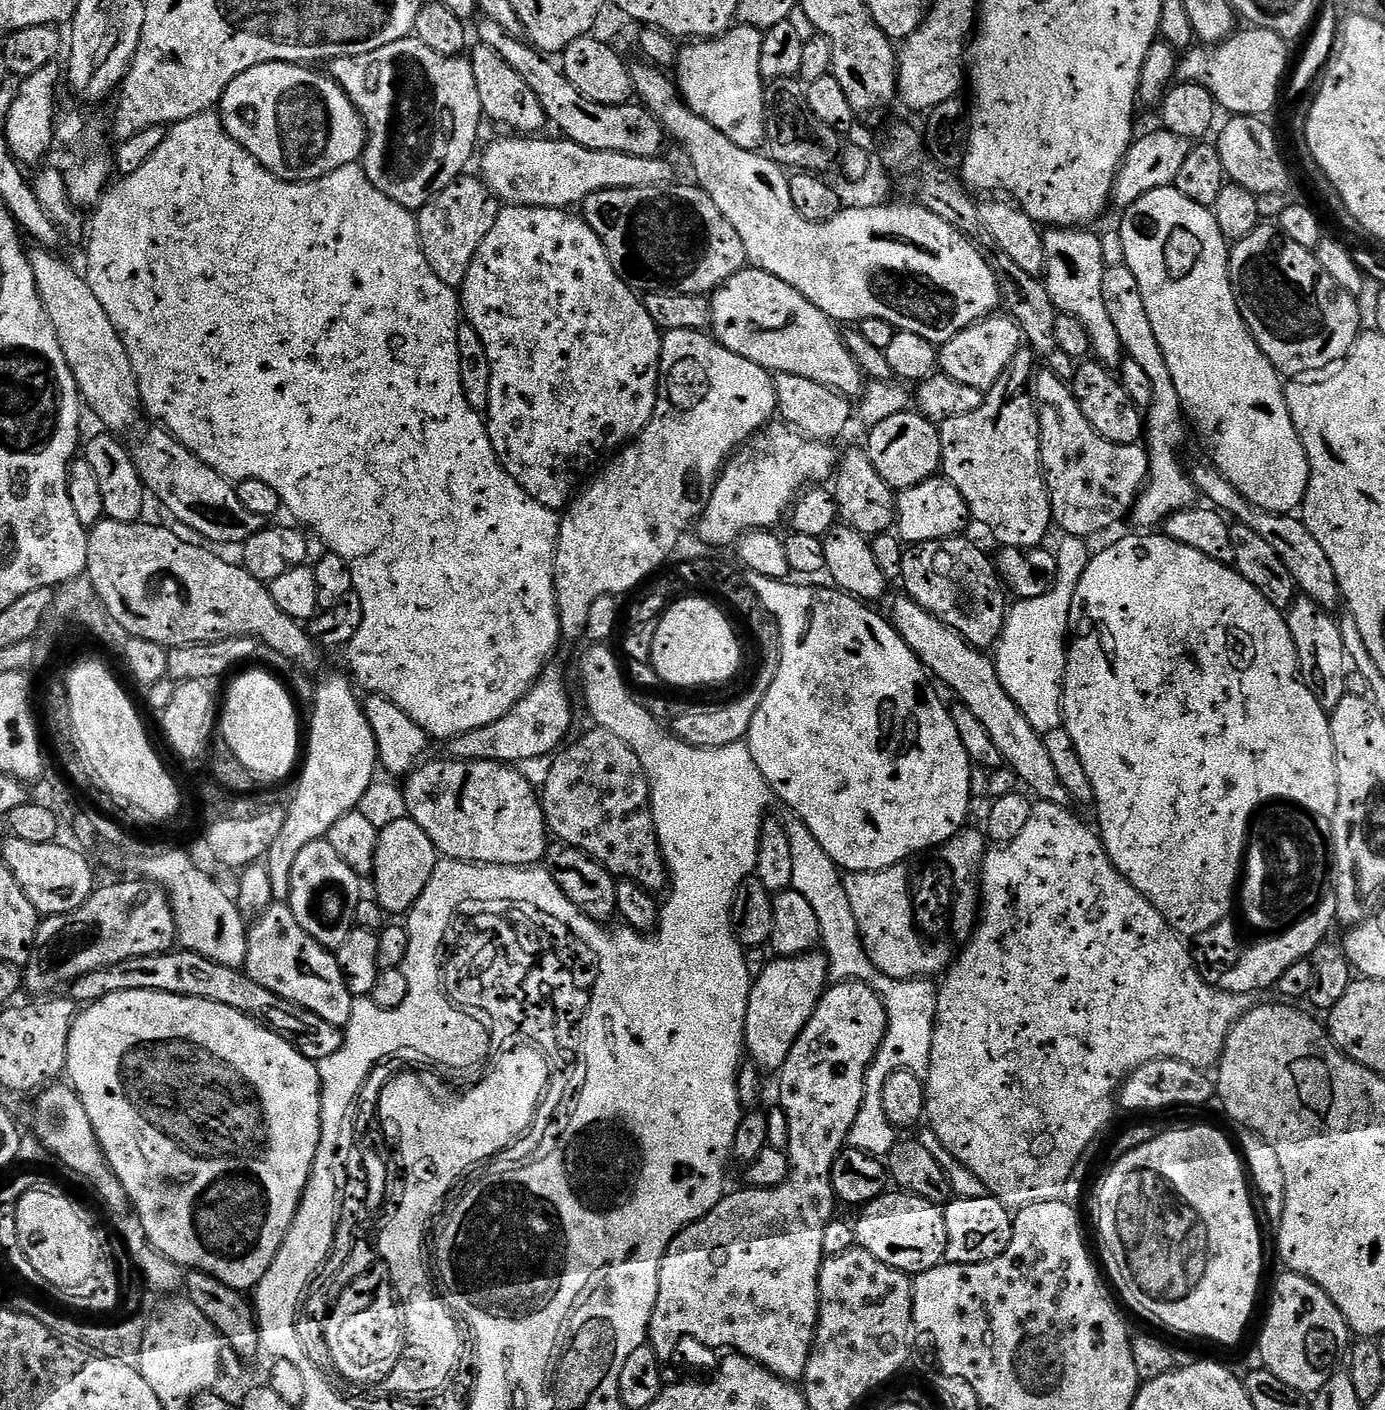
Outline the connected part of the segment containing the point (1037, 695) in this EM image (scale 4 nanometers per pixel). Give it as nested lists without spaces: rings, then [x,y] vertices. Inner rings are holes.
[[[1057,579],[1055,586],[1042,598],[1017,599],[1009,607],[1008,619],[1004,622],[1000,639],[994,645],[994,663],[1006,694],[1014,698],[1016,705],[1026,714],[1030,726],[1034,726],[1034,730],[1041,734],[1061,727],[1064,723],[1064,671],[1068,665],[1064,635],[1069,635],[1070,632],[1072,596],[1076,592],[1076,580],[1064,579]]]

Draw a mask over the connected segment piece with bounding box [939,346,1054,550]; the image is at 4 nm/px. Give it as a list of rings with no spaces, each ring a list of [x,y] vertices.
[[[1021,347],[1006,370],[1002,370],[998,382],[984,393],[984,401],[978,410],[955,416],[939,425],[943,475],[960,491],[962,498],[966,498],[971,519],[985,524],[997,545],[1025,550],[1041,547],[1048,536],[1048,527],[1051,529],[1054,524],[1044,469],[1040,467],[1040,423],[1036,417],[1036,401],[1030,391],[1034,380],[1032,360],[1032,349]]]

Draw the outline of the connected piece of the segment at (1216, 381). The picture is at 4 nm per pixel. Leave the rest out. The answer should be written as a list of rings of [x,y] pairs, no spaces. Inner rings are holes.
[[[1173,186],[1150,190],[1150,194],[1138,198],[1129,208],[1123,209],[1121,216],[1124,216],[1120,220],[1120,248],[1124,251],[1123,263],[1127,264],[1134,278],[1138,278],[1138,290],[1142,294],[1142,303],[1146,305],[1146,313],[1150,318],[1151,328],[1154,330],[1154,338],[1158,338],[1162,358],[1166,358],[1166,370],[1170,370],[1170,378],[1174,378],[1174,390],[1178,390],[1180,406],[1184,409],[1185,417],[1190,421],[1191,427],[1193,424],[1197,434],[1204,439],[1204,444],[1208,447],[1209,454],[1212,455],[1211,463],[1228,479],[1230,486],[1234,486],[1234,490],[1241,492],[1255,508],[1260,508],[1264,512],[1295,513],[1303,505],[1304,495],[1308,489],[1308,455],[1302,446],[1300,435],[1296,432],[1294,422],[1290,418],[1290,410],[1286,406],[1284,397],[1285,385],[1282,383],[1282,377],[1252,337],[1252,332],[1246,326],[1236,305],[1236,295],[1228,273],[1230,244],[1225,240],[1218,226],[1215,211],[1186,198],[1186,194],[1182,194]],[[1172,223],[1176,223],[1176,236],[1168,232],[1172,228]]]

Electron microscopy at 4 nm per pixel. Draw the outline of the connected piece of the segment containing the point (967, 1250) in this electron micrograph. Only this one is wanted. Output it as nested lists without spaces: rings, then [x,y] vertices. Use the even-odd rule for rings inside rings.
[[[987,1194],[978,1198],[953,1198],[943,1205],[946,1222],[944,1260],[950,1264],[981,1264],[998,1258],[1010,1246],[1013,1213],[1001,1200]]]

